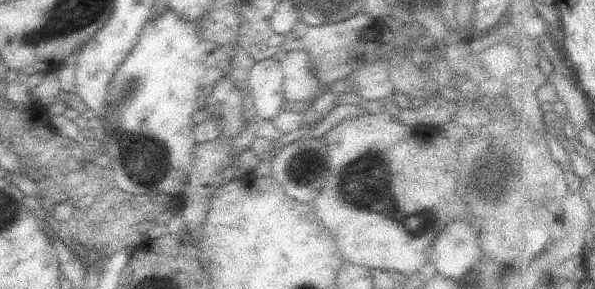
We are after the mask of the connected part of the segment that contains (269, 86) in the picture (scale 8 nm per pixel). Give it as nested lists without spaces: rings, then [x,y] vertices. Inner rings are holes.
[[[280,56],[256,63],[248,78],[248,101],[253,103],[256,116],[273,121],[283,112],[284,72]]]

